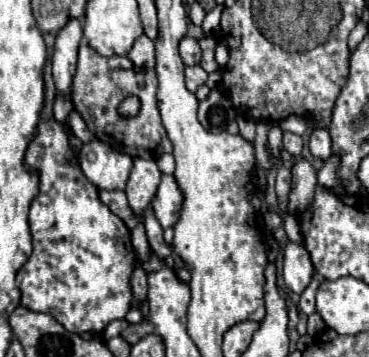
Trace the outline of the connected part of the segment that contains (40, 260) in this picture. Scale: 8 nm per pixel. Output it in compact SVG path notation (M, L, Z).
M55 117L39 121L37 135L25 151L25 165L39 177L39 195L33 199L29 211L33 253L17 273L21 305L37 313L49 313L73 333L101 333L111 321L123 319L133 301L129 277L137 257L133 253L131 233L127 225L99 199L99 189L81 173L77 153L69 141L69 131L63 123L57 123Z

